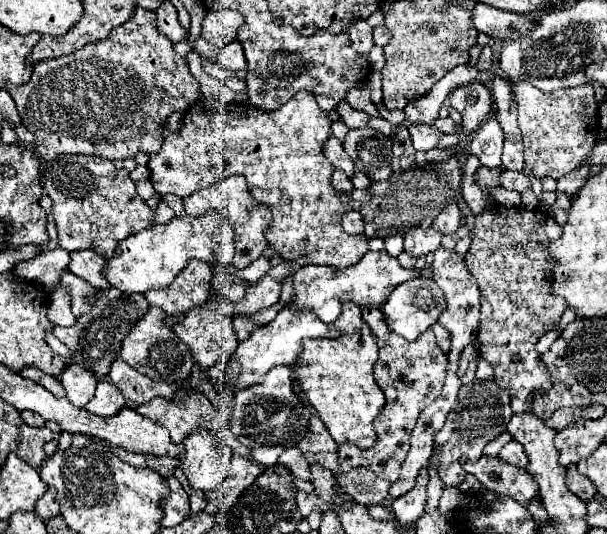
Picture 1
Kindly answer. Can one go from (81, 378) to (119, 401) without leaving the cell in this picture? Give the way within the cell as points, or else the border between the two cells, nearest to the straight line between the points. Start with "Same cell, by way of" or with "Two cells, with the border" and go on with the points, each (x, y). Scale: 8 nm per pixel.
Two cells, with the border (84, 408), (86, 406), (86, 403), (89, 403), (91, 401), (91, 398), (93, 398), (96, 387), (98, 386), (99, 378)

